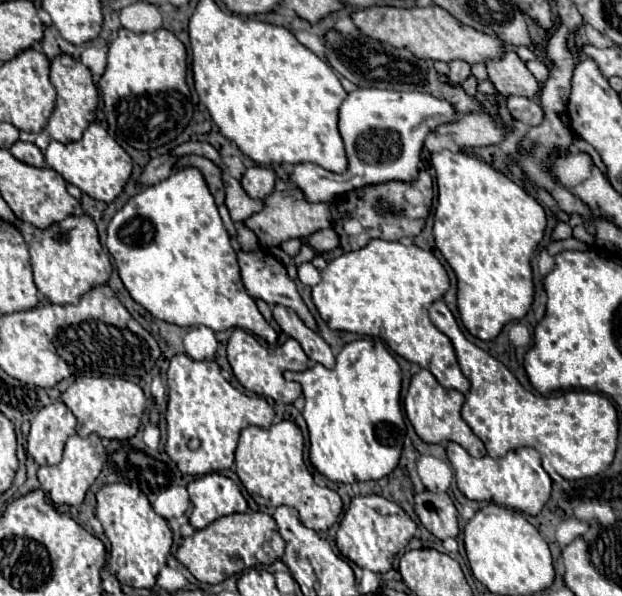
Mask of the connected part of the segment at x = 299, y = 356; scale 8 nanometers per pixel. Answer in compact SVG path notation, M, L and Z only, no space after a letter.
M237 328L227 342L227 360L233 368L235 378L245 390L251 390L265 398L273 398L275 402L283 402L283 404L291 404L301 396L301 386L297 382L283 378L285 370L301 372L307 368L309 362L299 342L293 338L287 338L285 344L259 344L253 334Z

